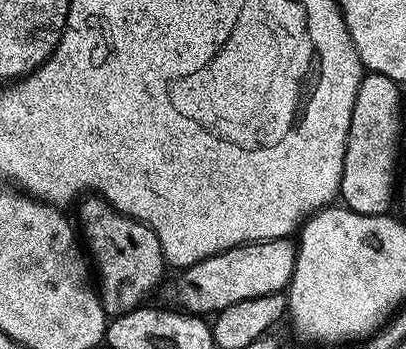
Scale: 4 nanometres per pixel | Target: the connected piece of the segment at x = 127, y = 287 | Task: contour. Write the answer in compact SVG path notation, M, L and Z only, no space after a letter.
M101 197L83 198L77 207L76 223L80 228L81 242L96 272L96 287L100 292L102 308L110 317L138 310L140 305L149 300L146 298L157 289L162 274L168 270L160 237L156 237L148 225L121 215L110 202Z

